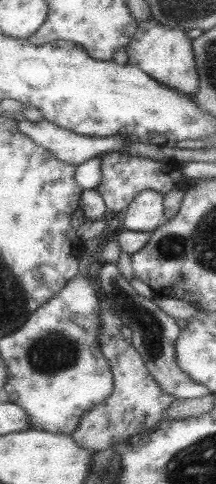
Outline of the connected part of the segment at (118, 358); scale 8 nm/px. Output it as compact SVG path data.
M106 299L100 302L99 319L100 332L97 343L111 370L113 387L101 403L79 418L75 431L70 433L78 446L89 452L101 451L110 445L114 445L116 450L123 450L127 439L132 435L146 428L152 429L162 418L163 410L173 401L173 397L165 395L154 378L147 373L145 362L130 341L121 337L121 322Z

